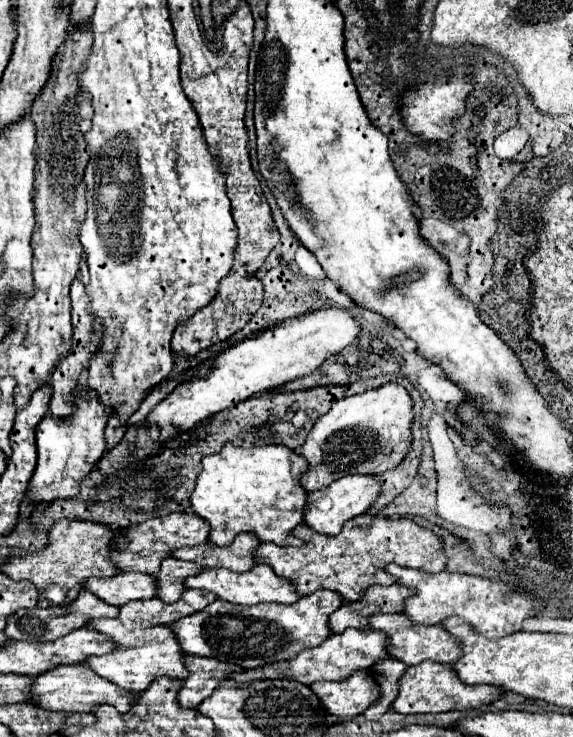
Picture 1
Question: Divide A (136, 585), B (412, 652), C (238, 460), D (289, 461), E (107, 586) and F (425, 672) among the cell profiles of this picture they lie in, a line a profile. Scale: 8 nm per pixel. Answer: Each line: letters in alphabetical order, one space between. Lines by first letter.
A E
B
C D
F

